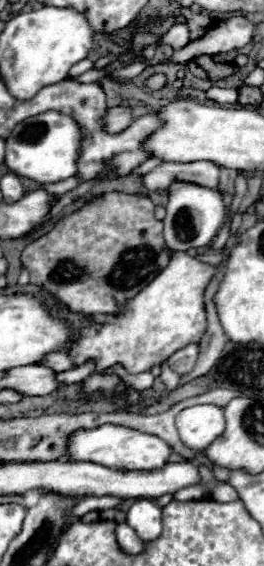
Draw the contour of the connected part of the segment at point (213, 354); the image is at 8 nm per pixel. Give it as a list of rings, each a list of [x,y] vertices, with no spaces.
[[[214,279],[206,291],[206,311],[208,311],[208,331],[200,341],[200,357],[196,361],[196,367],[192,369],[192,373],[182,375],[182,383],[196,379],[200,375],[204,375],[206,371],[210,371],[210,367],[220,359],[220,353],[224,349],[224,345],[228,343],[228,337],[218,321],[218,311],[216,311],[216,303],[214,303],[214,295],[218,289],[220,279]]]

